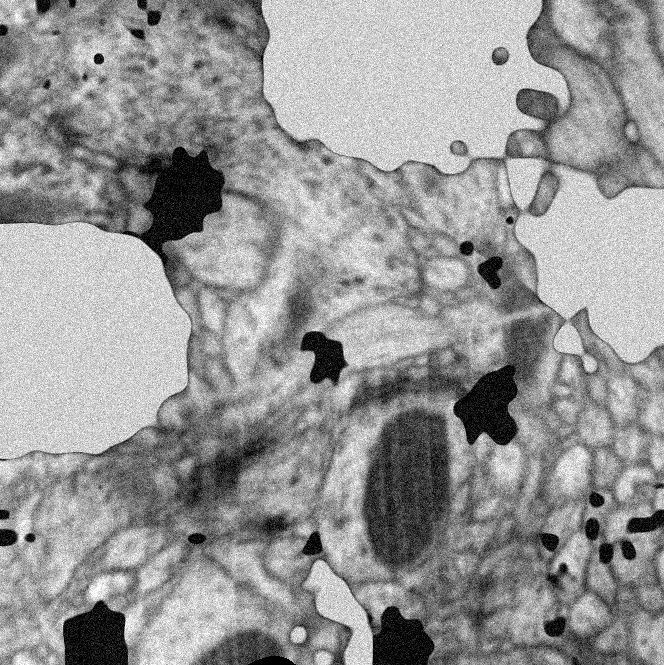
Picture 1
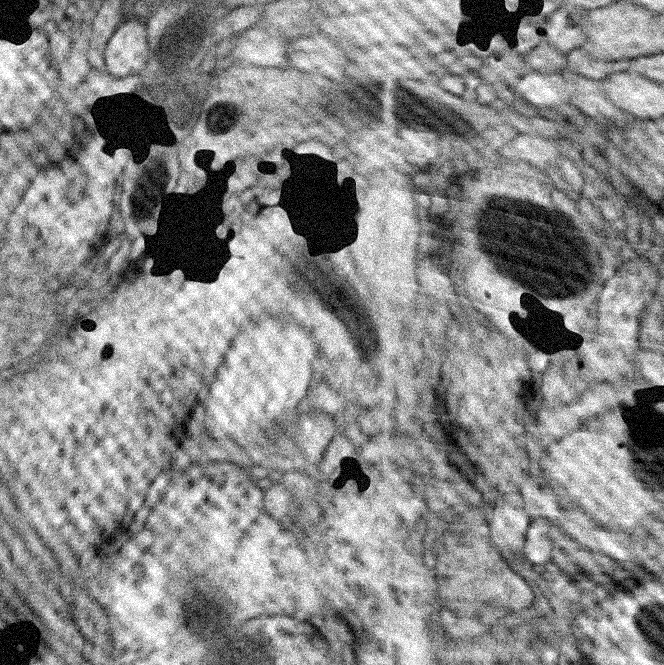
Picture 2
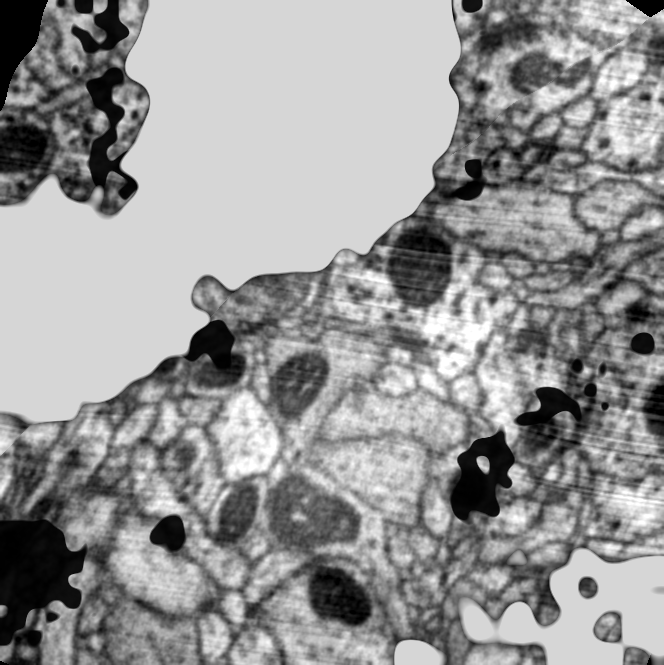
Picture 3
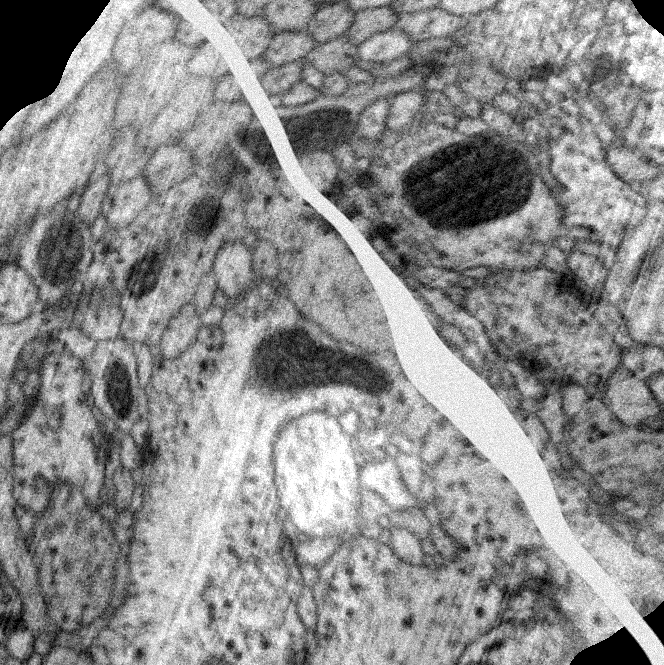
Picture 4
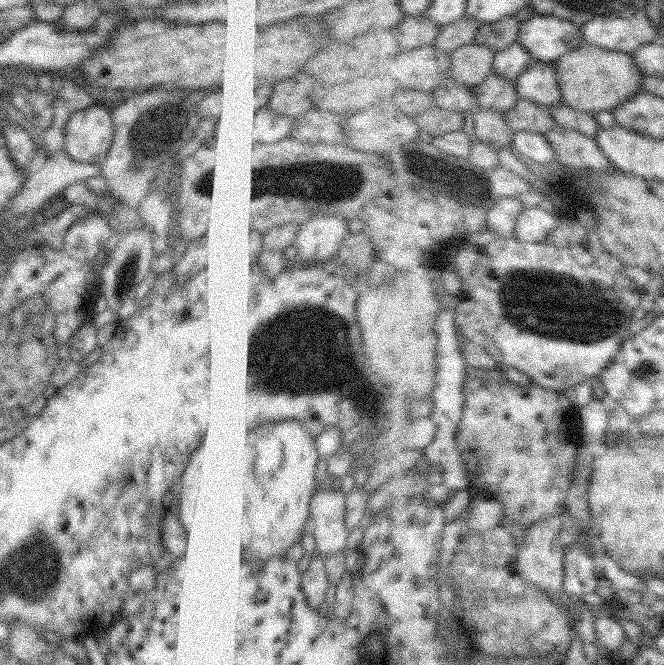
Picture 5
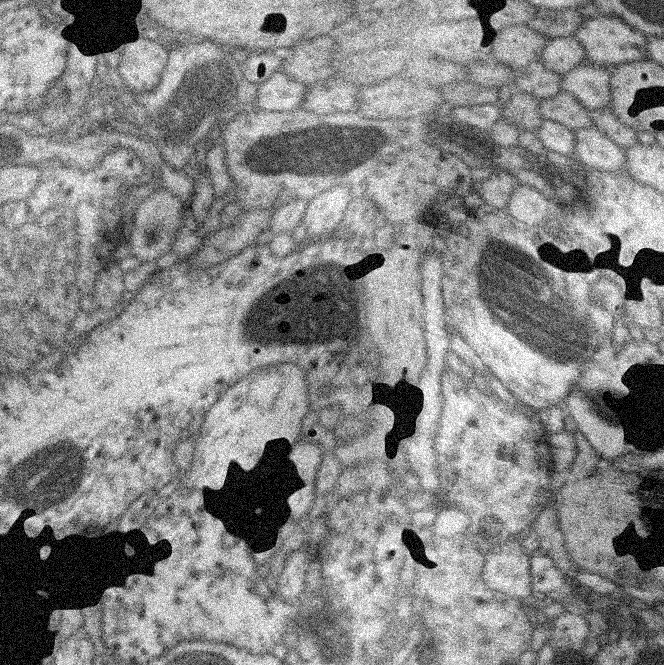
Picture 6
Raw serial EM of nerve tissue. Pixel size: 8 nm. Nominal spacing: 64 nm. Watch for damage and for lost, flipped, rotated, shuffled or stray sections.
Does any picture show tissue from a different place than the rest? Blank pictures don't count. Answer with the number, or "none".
3

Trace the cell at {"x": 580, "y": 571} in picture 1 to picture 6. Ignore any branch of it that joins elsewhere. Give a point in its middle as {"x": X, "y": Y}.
{"x": 654, "y": 166}

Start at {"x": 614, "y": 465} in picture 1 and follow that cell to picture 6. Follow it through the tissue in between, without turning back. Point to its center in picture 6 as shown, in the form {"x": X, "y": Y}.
{"x": 566, "y": 108}

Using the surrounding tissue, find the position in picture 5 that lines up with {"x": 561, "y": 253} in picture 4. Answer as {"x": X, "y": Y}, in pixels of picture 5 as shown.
{"x": 591, "y": 390}

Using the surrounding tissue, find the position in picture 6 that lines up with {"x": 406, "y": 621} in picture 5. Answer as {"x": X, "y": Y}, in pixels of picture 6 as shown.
{"x": 359, "y": 620}

